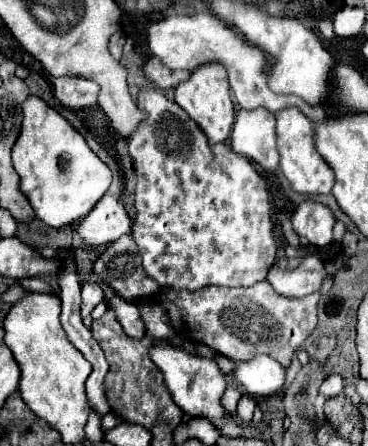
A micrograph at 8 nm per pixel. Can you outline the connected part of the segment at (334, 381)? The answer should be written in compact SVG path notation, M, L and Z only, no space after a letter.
M329 375L329 377L321 383L319 393L321 393L323 397L327 397L327 399L341 395L341 393L343 393L343 379L341 379L339 375Z

